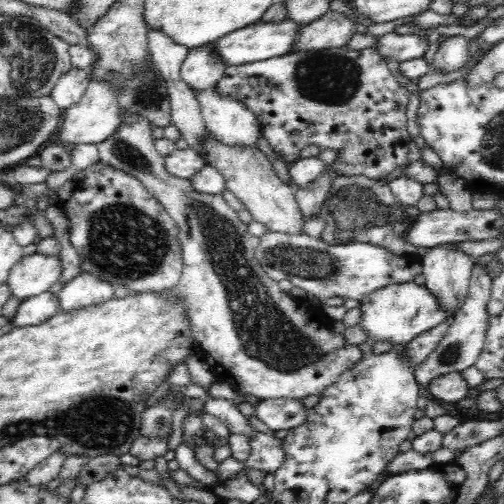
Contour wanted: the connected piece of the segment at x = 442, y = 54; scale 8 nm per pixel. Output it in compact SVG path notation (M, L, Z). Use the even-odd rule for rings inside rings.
M462 35L448 37L441 45L441 50L434 55L430 70L440 69L441 72L455 72L462 68L468 56L469 40Z

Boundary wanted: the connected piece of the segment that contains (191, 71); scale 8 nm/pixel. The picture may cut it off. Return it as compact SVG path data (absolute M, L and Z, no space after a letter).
M208 45L189 49L181 66L182 80L193 90L206 90L224 76L226 65Z

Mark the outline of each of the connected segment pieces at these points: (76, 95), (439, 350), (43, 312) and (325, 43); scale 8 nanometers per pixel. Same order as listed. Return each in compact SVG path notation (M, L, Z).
M71 66L66 74L62 74L58 78L58 82L51 90L52 100L64 112L65 109L74 106L74 103L82 98L90 81L91 77L88 70L80 70Z
M475 264L473 266L469 280L469 291L464 304L461 305L456 316L450 320L452 324L450 324L447 333L441 338L438 346L414 369L415 381L424 391L430 386L432 380L436 380L444 374L466 370L477 361L486 338L488 324L487 300L491 294L492 278L491 274L488 275L488 271L482 265Z
M50 291L23 300L18 305L15 327L39 326L59 312L57 295Z
M329 10L314 22L302 26L291 52L346 47L354 35L354 26L344 13Z

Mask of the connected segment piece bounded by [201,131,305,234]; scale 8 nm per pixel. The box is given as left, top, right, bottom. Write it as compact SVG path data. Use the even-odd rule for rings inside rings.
M208 131L201 140L201 148L206 152L208 164L226 180L225 189L244 204L254 221L264 224L268 233L304 234L305 216L295 200L295 188L278 178L272 169L272 162L256 145L228 145L218 141L216 135Z

